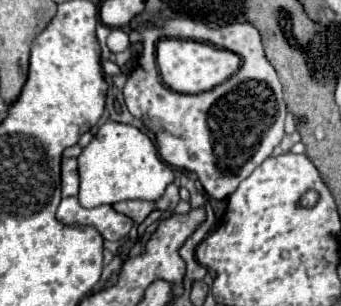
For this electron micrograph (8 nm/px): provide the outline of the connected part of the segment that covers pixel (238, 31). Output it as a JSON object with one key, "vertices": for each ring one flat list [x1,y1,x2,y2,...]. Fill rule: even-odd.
{"vertices":[[171,18,159,28,148,28,142,32,131,31,129,40,131,43,143,42,143,52,139,56,139,64,129,74,129,80,123,88,123,96,125,96,125,104,127,104,129,112,135,118,143,120,143,124,155,134,161,158,175,158,175,166,197,174,199,182,203,184,203,188,209,196,213,196,215,200,225,200,229,194,235,192,235,188,239,186,241,180,245,180,263,160,267,160,273,154,275,146,285,136,283,120,287,116,287,106,283,102,283,92,281,92,277,72,265,58,261,36,259,36,257,28,253,28,247,22,245,24,235,22,235,24,229,24,223,28,209,28,205,22,199,22,193,18],[181,36,187,36,191,40,205,40,217,48,235,52,243,60,243,64,223,84,219,84,207,92,201,92,201,94,173,92,159,78,157,64,155,64,155,46,161,38,181,38]]}

